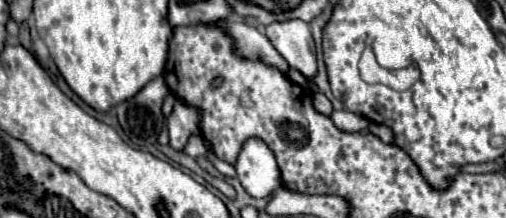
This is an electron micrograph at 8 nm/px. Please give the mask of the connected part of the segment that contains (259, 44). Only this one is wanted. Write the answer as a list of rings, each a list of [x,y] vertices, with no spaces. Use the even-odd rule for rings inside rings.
[[[225,21],[219,27],[229,29],[229,33],[235,39],[235,47],[237,47],[239,55],[243,55],[247,59],[261,59],[263,63],[275,65],[283,73],[289,71],[289,65],[285,63],[285,59],[281,59],[281,55],[277,55],[277,51],[273,51],[273,45],[269,43],[269,39],[265,39],[265,35],[259,33],[257,29],[253,29],[251,25],[243,23],[243,21]]]

